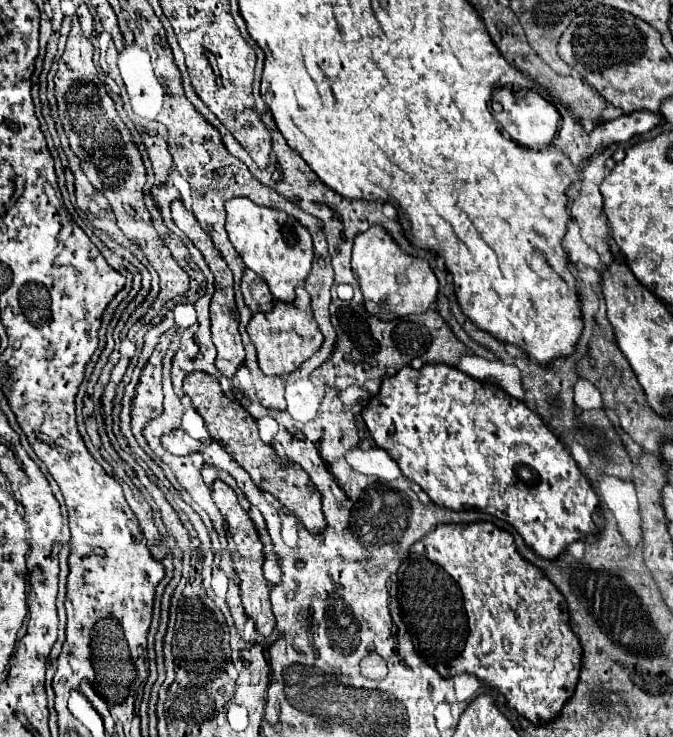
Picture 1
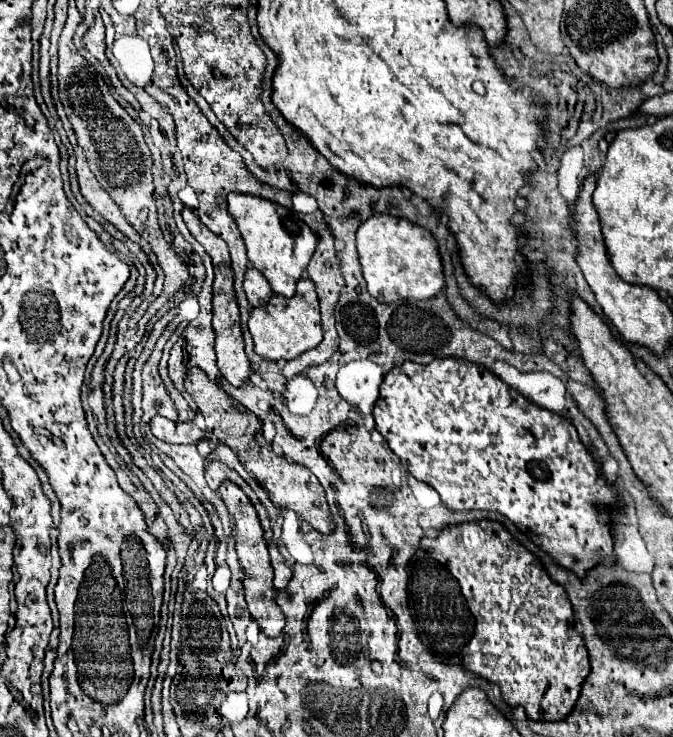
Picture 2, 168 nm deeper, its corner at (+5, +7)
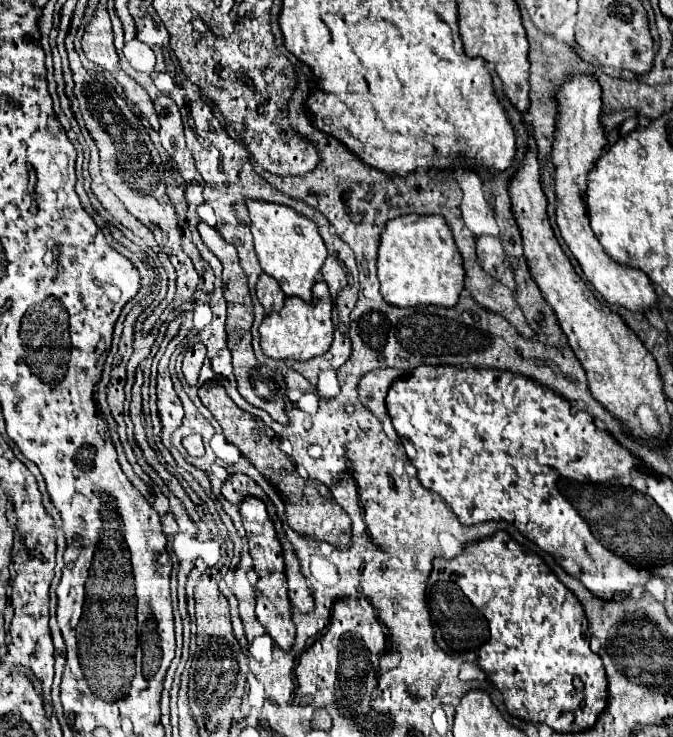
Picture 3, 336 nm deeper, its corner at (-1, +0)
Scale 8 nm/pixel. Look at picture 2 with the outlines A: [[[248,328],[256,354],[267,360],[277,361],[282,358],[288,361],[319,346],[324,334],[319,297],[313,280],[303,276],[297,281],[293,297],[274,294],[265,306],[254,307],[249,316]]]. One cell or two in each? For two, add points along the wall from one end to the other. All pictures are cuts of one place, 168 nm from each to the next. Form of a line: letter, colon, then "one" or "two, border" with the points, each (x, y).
A: one

